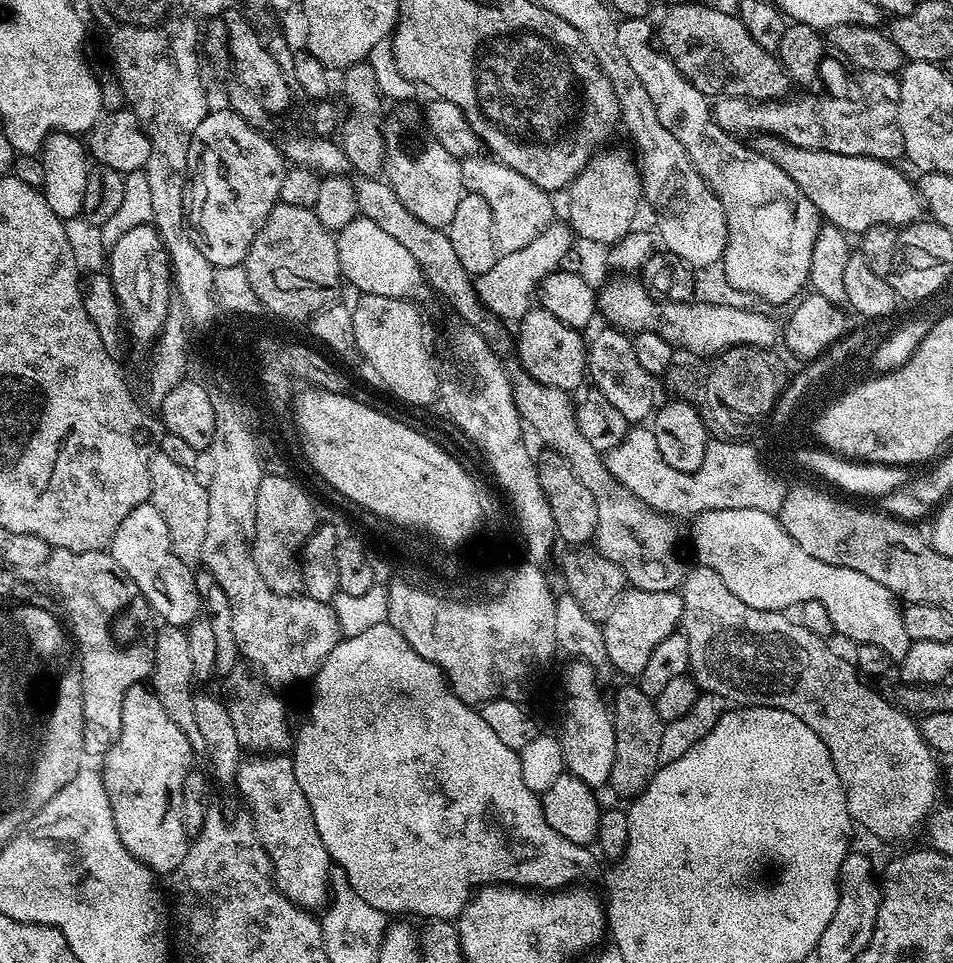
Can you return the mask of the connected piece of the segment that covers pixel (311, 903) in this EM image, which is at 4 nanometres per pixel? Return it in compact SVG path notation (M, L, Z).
M252 754L241 759L234 788L248 803L245 805L252 814L260 844L272 863L276 888L299 908L323 909L330 896L328 851L314 826L310 802L306 802L306 794L302 794L302 786L298 786L298 778L294 778L291 755Z

